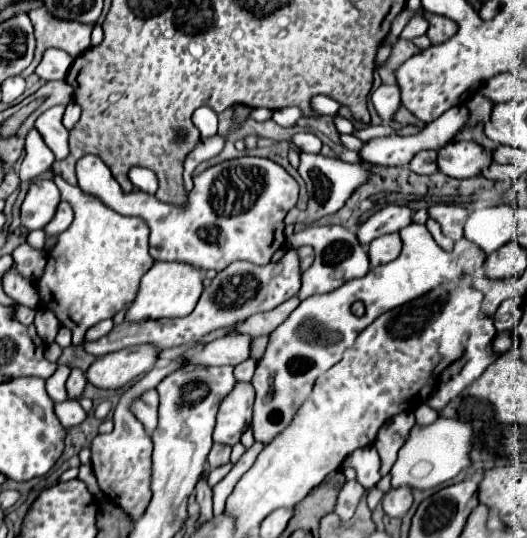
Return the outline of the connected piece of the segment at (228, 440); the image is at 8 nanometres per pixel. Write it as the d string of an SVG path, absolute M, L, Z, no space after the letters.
M237 382L235 388L223 398L219 414L217 414L217 426L213 430L213 440L221 444L237 444L241 434L251 424L255 404L255 388L251 382Z

